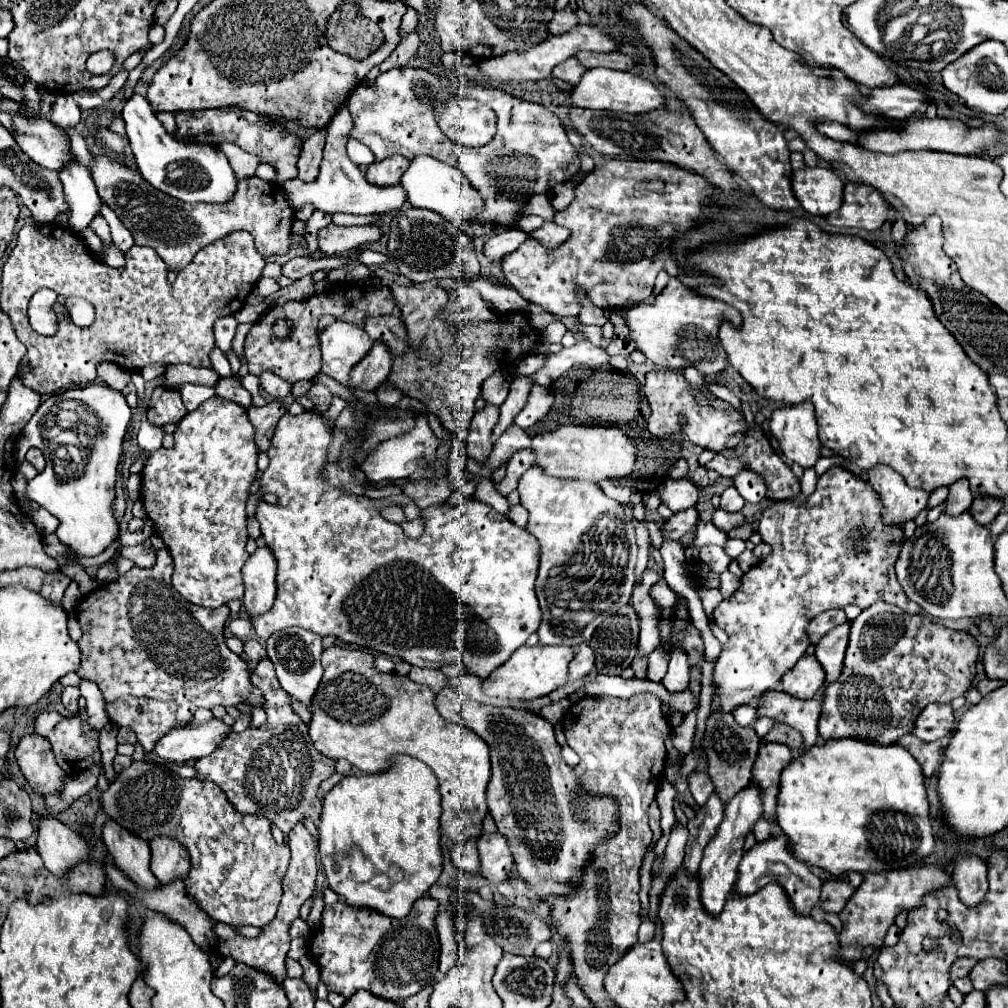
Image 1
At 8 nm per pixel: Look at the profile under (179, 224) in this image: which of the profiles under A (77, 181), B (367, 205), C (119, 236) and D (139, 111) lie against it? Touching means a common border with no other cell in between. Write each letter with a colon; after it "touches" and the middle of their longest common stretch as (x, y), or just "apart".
A: touches (94, 185)
B: touches (286, 198)
C: touches (120, 221)
D: touches (185, 200)

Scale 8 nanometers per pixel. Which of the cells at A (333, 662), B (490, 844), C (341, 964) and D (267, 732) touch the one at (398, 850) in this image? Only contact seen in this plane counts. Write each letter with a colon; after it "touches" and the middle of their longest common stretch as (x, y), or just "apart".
A: touches (426, 766)
B: apart
C: touches (380, 913)
D: touches (321, 809)

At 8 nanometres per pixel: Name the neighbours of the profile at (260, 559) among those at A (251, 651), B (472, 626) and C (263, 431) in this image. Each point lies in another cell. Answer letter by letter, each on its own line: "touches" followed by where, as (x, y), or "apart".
A: apart
B: touches (274, 580)
C: apart

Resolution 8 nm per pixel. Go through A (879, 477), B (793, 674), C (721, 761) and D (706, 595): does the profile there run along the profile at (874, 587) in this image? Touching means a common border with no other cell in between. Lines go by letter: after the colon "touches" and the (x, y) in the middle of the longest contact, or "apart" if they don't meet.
A: touches (881, 507)
B: touches (790, 668)
C: touches (722, 711)
D: touches (715, 608)

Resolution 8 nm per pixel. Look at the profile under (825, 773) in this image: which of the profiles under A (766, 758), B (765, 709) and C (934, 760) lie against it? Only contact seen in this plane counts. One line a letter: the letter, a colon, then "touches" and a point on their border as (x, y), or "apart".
A: touches (778, 787)
B: touches (811, 746)
C: touches (914, 758)

